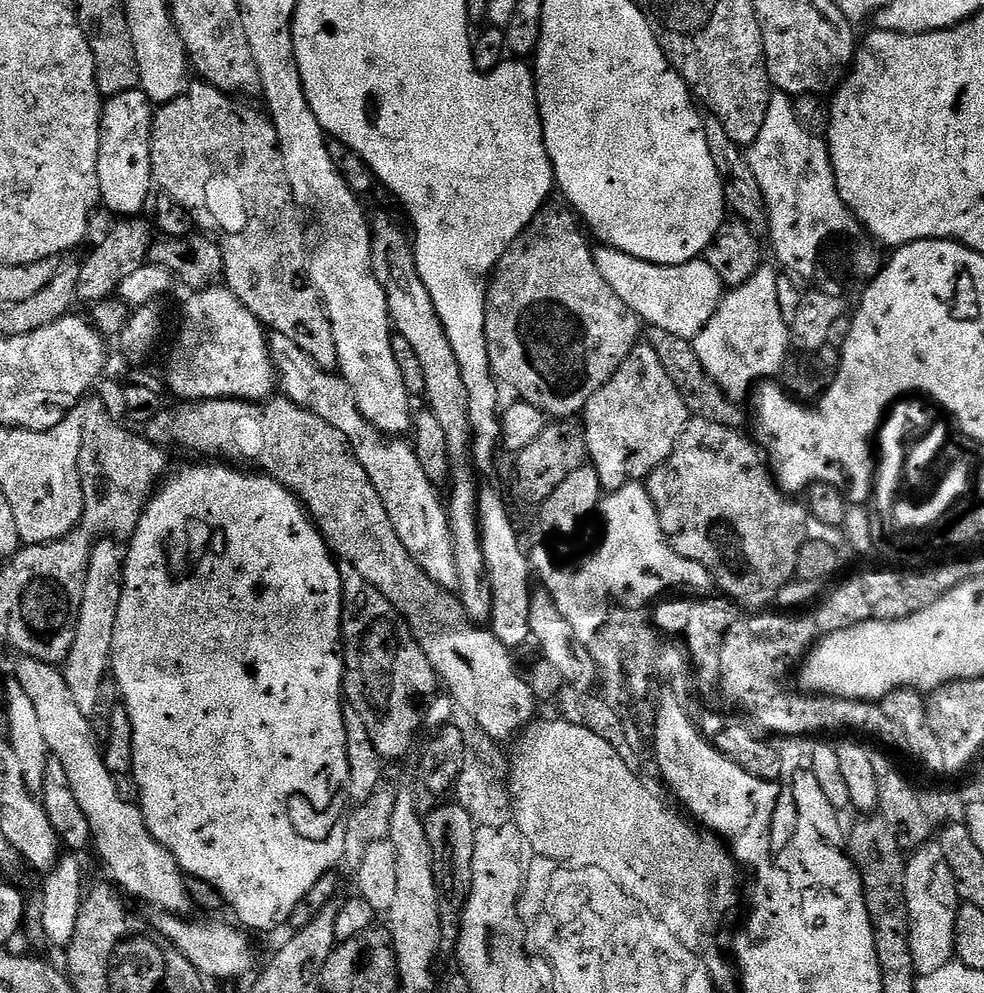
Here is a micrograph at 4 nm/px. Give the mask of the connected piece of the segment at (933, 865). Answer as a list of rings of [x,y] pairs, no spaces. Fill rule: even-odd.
[[[924,842],[907,857],[904,865],[904,896],[908,907],[908,945],[914,958],[914,966],[920,976],[934,974],[942,966],[953,963],[956,951],[956,915],[962,901],[955,888],[955,876],[943,857],[942,850],[936,842]]]

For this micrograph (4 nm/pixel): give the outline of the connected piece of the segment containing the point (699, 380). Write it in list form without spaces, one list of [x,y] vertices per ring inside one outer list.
[[[650,326],[644,334],[645,341],[651,346],[661,358],[662,364],[674,378],[683,400],[687,404],[689,413],[699,419],[717,421],[727,428],[741,429],[744,420],[747,421],[747,413],[731,395],[728,395],[717,382],[717,379],[709,372],[708,368],[701,362],[698,353],[691,341],[682,339],[676,334],[667,333],[658,327]]]

